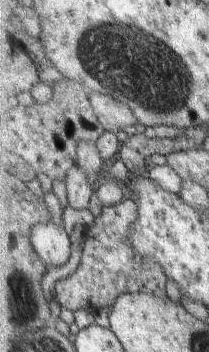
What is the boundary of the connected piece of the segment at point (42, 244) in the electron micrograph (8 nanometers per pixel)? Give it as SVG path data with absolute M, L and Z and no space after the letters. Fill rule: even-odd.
M49 220L33 228L31 241L35 252L48 268L62 266L71 258L69 234Z

